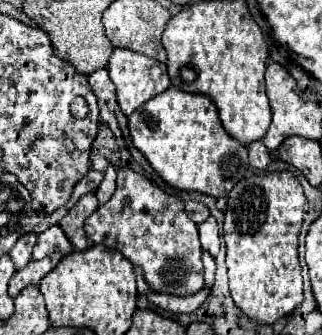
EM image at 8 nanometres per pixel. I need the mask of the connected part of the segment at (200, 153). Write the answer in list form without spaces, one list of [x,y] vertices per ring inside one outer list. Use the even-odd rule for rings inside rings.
[[[169,86],[129,116],[129,134],[159,176],[179,190],[197,190],[221,198],[249,168],[247,148],[225,132],[213,100],[205,94],[189,94]]]

